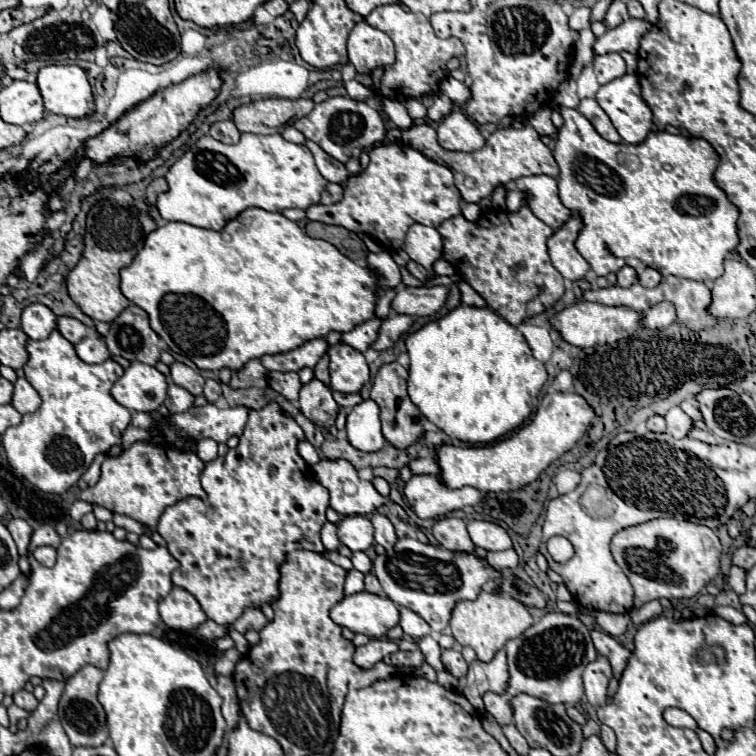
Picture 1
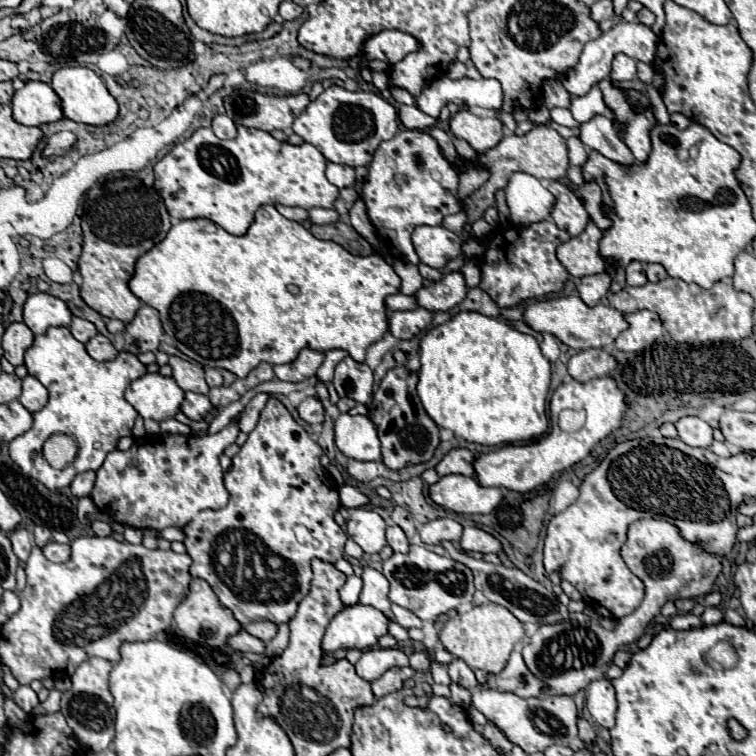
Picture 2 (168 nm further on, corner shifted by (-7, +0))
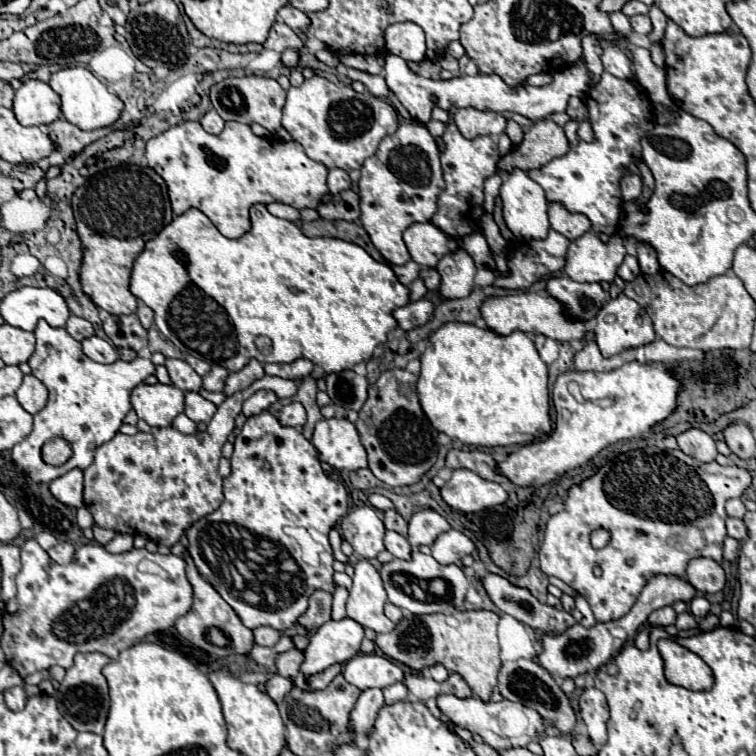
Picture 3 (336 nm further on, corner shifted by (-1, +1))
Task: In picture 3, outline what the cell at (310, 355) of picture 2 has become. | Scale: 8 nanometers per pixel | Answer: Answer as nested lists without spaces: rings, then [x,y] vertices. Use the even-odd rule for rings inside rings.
[[[299,358],[299,360],[291,362],[291,364],[265,364],[265,374],[291,378],[291,380],[309,376],[311,372],[313,372],[313,362],[305,360],[305,358]]]

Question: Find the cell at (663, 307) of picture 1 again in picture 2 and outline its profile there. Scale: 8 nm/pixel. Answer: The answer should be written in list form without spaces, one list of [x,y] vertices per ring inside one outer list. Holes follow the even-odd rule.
[[[641,309],[635,313],[623,313],[629,327],[615,339],[615,347],[619,351],[641,351],[647,345],[653,345],[663,335],[663,325],[659,325],[659,317],[655,313]]]

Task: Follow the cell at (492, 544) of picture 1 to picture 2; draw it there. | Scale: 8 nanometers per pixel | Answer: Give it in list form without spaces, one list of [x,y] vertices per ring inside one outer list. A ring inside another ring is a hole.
[[[465,527],[463,535],[459,539],[459,549],[461,551],[479,551],[479,553],[501,553],[501,543],[493,535],[485,533],[477,527]]]

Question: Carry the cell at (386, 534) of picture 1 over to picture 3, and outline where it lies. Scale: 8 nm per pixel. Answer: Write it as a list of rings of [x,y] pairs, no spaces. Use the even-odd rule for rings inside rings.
[[[387,532],[385,534],[385,548],[395,556],[395,558],[403,558],[403,560],[409,560],[411,558],[411,546],[409,542],[397,534],[397,532]]]

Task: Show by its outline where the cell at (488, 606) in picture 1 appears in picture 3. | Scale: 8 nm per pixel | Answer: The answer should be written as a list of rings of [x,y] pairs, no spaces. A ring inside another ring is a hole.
[[[465,610],[465,612],[451,612],[451,614],[427,614],[427,616],[413,616],[405,612],[405,618],[395,626],[389,634],[379,634],[375,644],[383,650],[385,656],[391,660],[403,662],[411,670],[423,670],[425,666],[431,666],[435,662],[441,662],[449,672],[457,672],[465,678],[465,682],[471,686],[473,692],[481,696],[481,700],[489,700],[493,688],[497,686],[497,674],[501,668],[499,658],[499,640],[497,640],[497,624],[499,616],[491,610]]]

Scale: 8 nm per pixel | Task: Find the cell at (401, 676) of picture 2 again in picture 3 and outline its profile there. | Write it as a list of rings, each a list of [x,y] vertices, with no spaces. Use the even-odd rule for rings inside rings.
[[[367,688],[361,692],[353,712],[351,712],[351,728],[355,734],[367,736],[373,730],[379,708],[385,704],[381,688]]]

